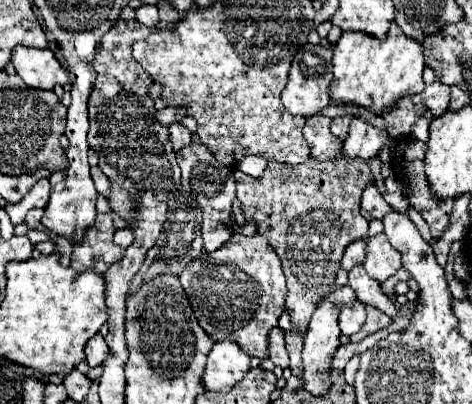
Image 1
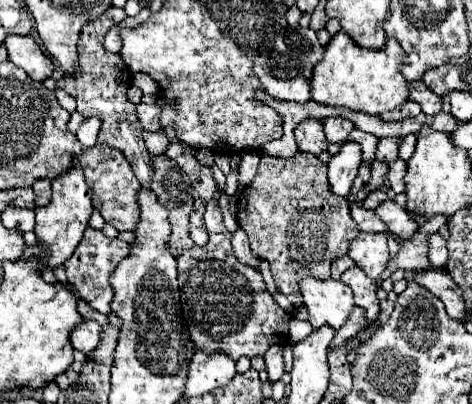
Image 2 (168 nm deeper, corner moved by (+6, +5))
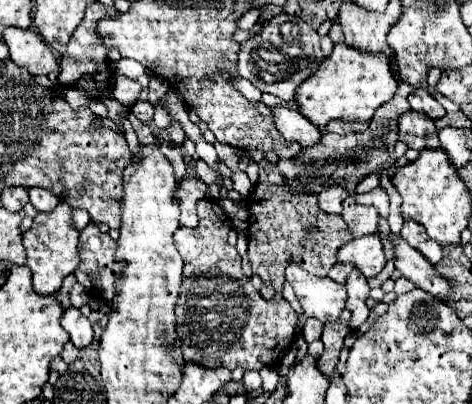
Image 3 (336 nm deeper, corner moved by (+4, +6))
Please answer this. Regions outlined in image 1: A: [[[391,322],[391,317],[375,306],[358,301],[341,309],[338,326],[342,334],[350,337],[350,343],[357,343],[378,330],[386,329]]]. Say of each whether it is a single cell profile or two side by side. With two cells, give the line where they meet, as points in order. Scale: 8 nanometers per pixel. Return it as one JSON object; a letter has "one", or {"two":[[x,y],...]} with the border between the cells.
{"A":{"two":[[365,305],[365,319],[361,328],[349,336]]}}

